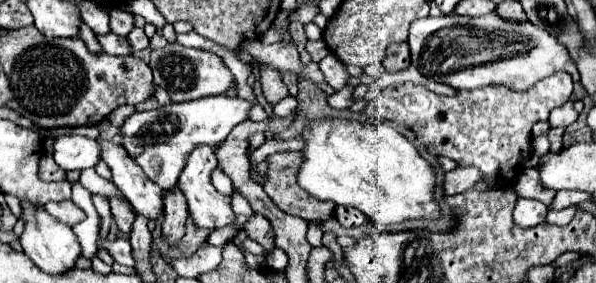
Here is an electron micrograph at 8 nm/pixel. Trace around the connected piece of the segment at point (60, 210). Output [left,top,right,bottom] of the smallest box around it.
[45,200,85,226]

